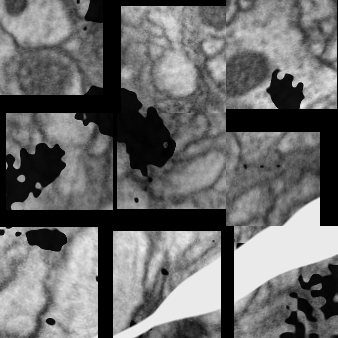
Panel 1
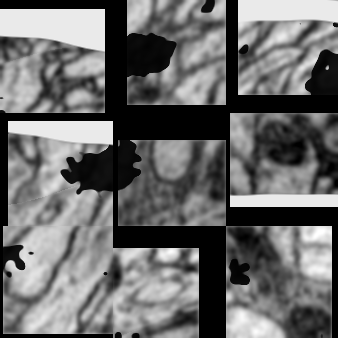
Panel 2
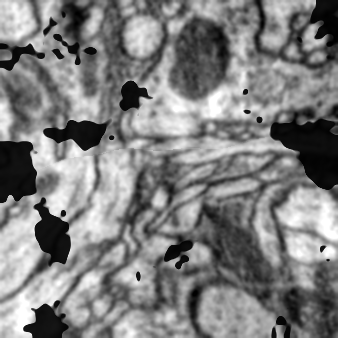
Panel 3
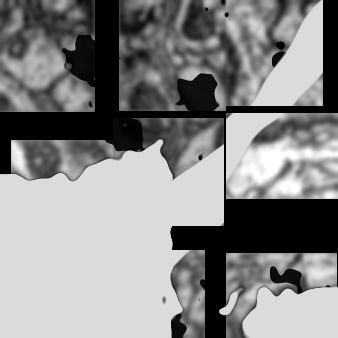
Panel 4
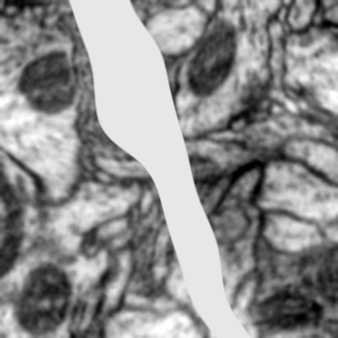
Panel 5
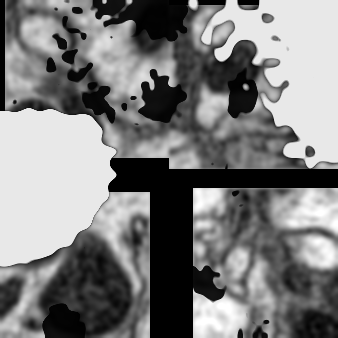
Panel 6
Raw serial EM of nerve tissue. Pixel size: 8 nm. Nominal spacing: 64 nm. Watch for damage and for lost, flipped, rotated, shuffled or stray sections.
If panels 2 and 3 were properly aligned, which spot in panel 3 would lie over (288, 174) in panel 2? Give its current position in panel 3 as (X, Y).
(33, 123)

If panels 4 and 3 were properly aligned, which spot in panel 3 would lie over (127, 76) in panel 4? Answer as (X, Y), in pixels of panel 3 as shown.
(72, 32)

